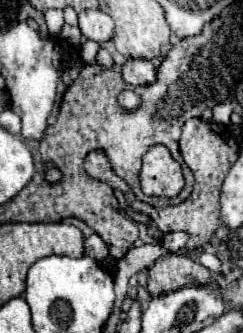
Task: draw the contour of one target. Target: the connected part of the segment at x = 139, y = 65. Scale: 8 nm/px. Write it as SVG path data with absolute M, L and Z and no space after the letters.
M132 59L122 65L122 77L130 85L152 85L156 81L158 67L146 59Z

